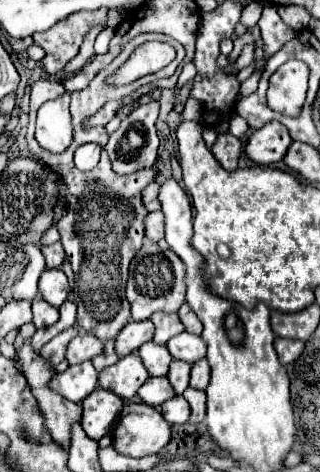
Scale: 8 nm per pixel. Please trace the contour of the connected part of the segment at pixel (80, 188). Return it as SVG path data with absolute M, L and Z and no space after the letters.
M141 33L141 35L133 37L129 43L125 43L119 57L115 57L111 61L109 69L105 69L101 75L97 75L87 89L71 93L71 117L73 117L71 125L77 127L77 133L73 133L73 143L63 153L54 154L41 148L34 134L37 109L41 107L41 103L45 103L49 99L57 99L59 95L63 95L63 85L55 79L39 79L37 83L31 85L31 109L29 109L28 114L26 141L29 143L29 149L34 157L61 173L63 185L67 187L67 213L57 223L57 229L61 233L61 245L63 245L63 249L69 257L69 263L73 267L73 273L75 273L73 295L75 295L75 303L77 303L77 325L83 331L93 333L103 343L107 339L115 339L117 333L127 325L127 321L131 317L129 301L125 299L125 283L127 283L129 263L135 257L135 253L141 249L143 237L145 237L143 219L147 215L147 209L141 205L141 191L145 185L149 185L155 179L157 173L155 173L155 169L145 169L145 171L139 171L133 175L119 177L113 173L105 151L101 151L99 167L95 167L91 173L81 173L73 163L73 151L81 143L89 143L89 141L95 141L101 147L105 147L105 143L109 139L105 127L93 127L89 131L81 129L83 119L97 113L97 109L101 107L99 101L93 103L93 83L103 83L103 79L107 75L115 73L117 65L125 63L125 59L133 53L133 49L137 45L147 43L151 39L171 43L177 49L177 57L167 65L167 69L157 73L157 79L171 77L175 73L175 69L179 67L179 63L185 57L185 49L179 41L175 41L173 37L167 37L163 33Z

